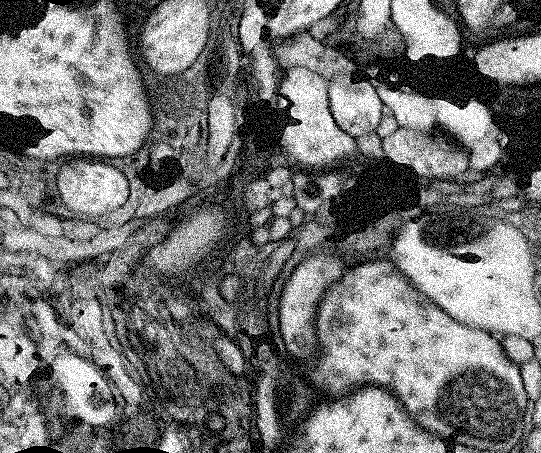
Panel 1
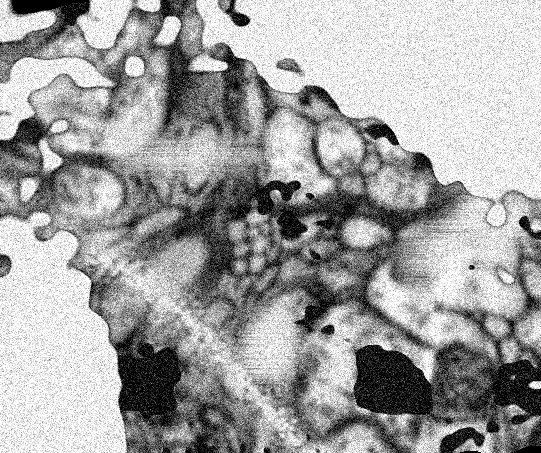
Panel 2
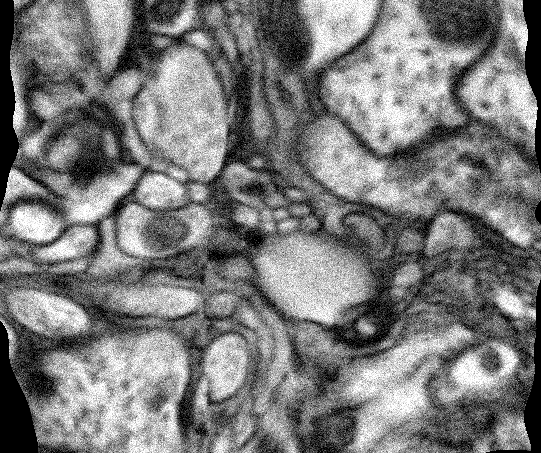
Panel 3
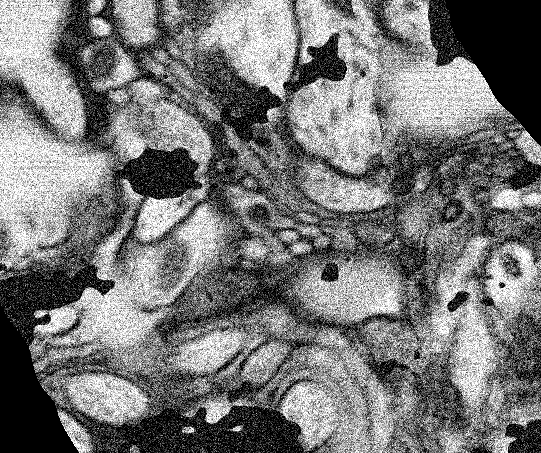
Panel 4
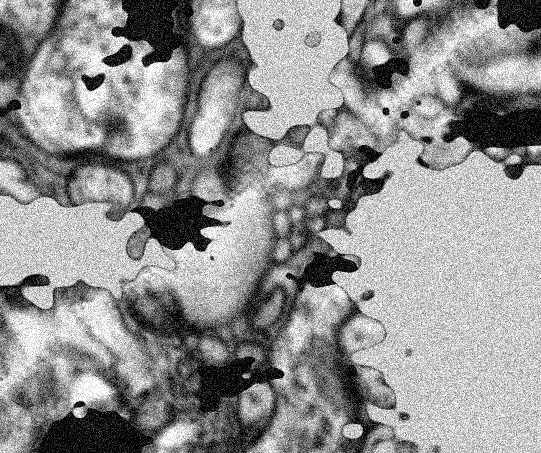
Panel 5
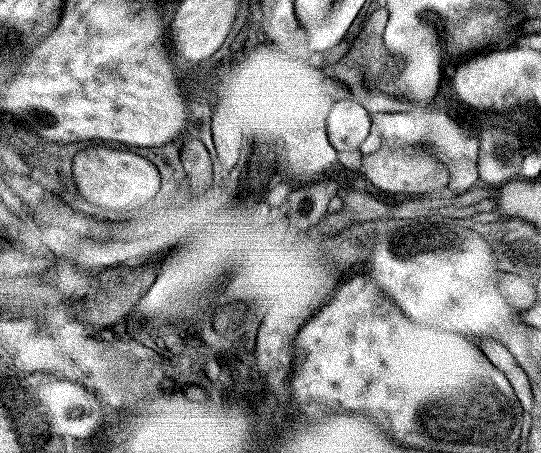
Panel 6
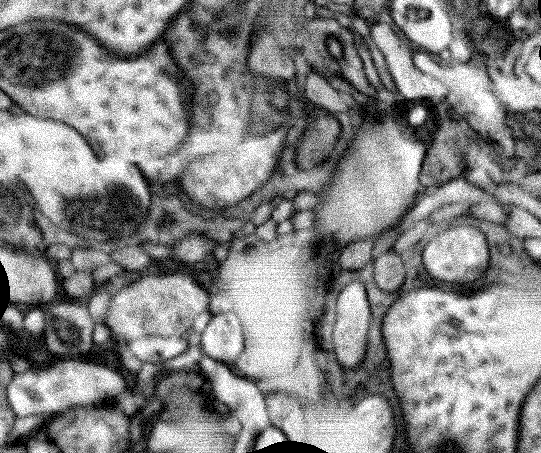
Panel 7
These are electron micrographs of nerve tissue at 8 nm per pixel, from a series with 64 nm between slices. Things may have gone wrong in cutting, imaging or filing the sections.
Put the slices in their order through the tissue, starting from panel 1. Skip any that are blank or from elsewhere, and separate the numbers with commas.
1, 2, 6, 4, 7, 3, 5

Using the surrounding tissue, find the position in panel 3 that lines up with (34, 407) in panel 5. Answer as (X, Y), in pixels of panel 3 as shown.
(493, 411)

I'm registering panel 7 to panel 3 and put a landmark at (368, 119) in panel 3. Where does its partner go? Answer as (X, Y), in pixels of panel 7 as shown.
(148, 141)

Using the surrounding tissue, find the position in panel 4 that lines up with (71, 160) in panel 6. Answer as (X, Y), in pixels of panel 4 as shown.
(313, 452)

